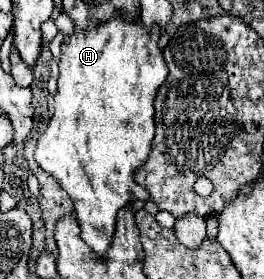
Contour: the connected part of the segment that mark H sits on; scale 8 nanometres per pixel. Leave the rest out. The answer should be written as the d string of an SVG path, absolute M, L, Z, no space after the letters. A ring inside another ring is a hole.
M113 19L111 23L103 23L95 29L77 29L73 35L65 37L65 43L61 47L61 75L57 79L59 91L55 95L55 113L45 133L39 137L35 161L55 177L55 181L73 201L81 237L97 255L105 255L111 245L119 209L123 209L131 201L149 199L149 193L135 183L133 175L139 167L145 165L151 153L151 143L155 137L153 105L157 89L167 77L167 65L163 61L161 49L157 47L157 41L159 29L151 29L151 33L147 33L143 23Z

